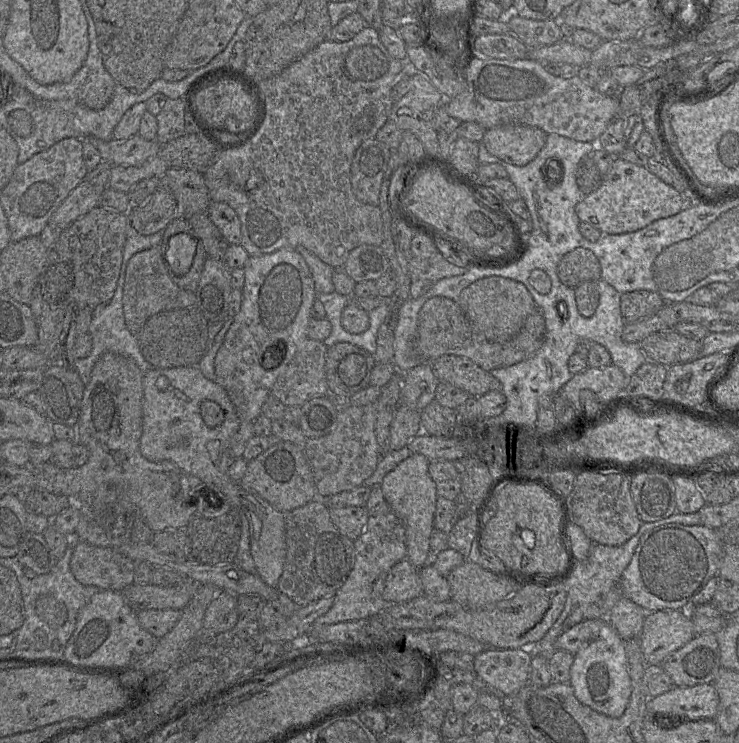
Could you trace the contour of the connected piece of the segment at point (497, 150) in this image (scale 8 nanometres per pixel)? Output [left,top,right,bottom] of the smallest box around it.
[482,125,548,166]

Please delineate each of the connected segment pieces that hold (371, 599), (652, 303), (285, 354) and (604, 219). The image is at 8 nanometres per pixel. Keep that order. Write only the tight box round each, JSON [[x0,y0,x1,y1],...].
[[314,485,407,625],[620,290,664,324],[214,249,316,423],[575,158,682,234]]

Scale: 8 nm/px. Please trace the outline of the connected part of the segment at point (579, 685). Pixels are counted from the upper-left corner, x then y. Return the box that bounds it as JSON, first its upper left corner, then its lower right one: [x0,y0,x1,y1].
[569,622,631,718]

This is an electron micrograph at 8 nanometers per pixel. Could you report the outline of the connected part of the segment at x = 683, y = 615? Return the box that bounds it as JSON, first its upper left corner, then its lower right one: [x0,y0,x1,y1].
[640,610,694,665]

